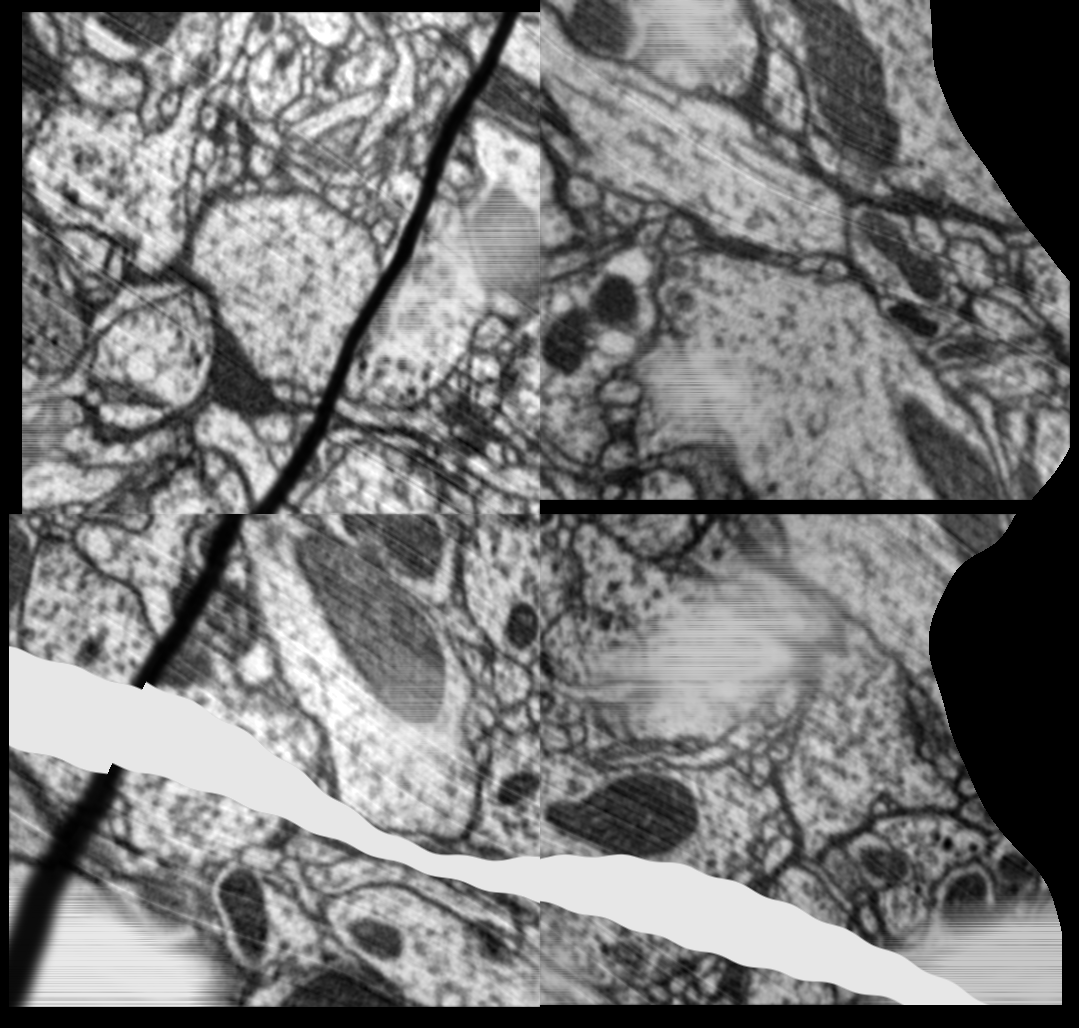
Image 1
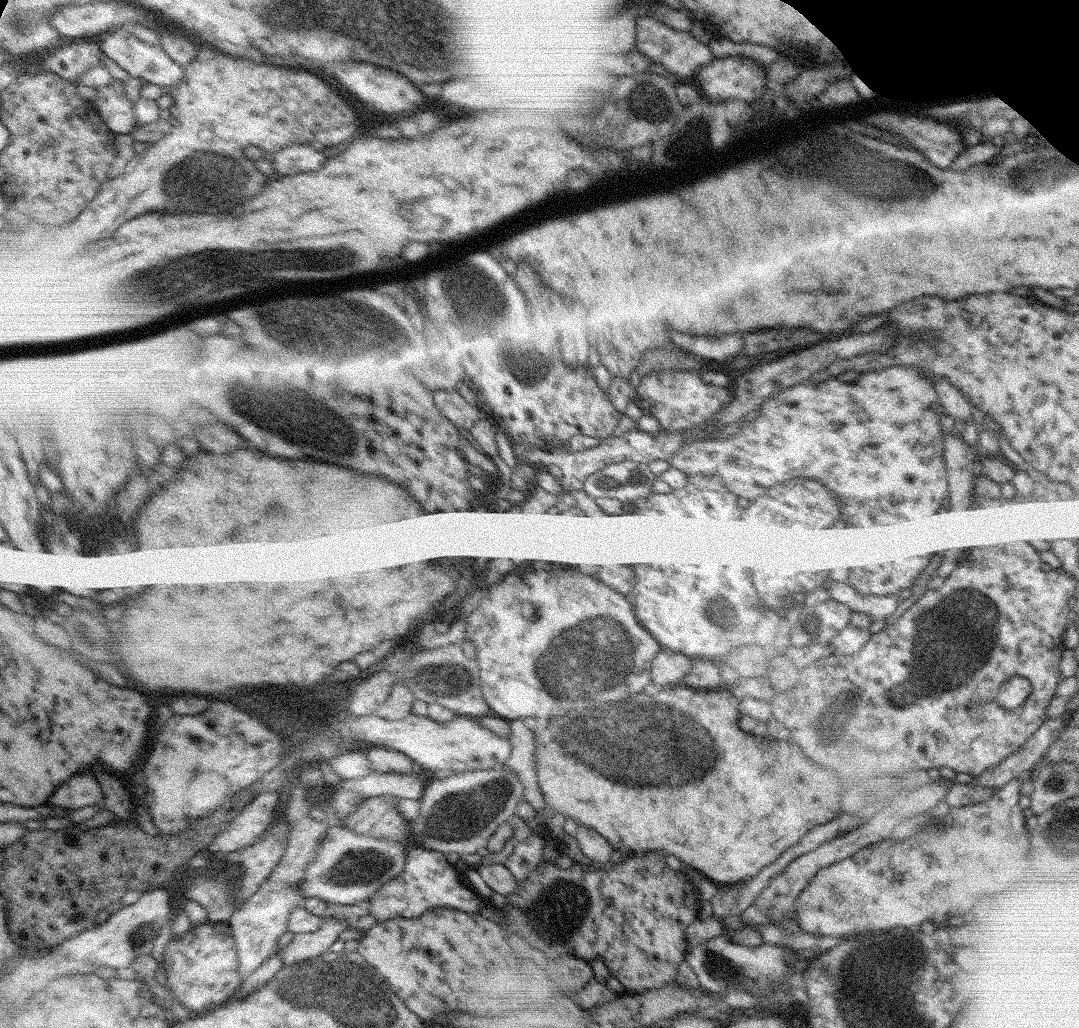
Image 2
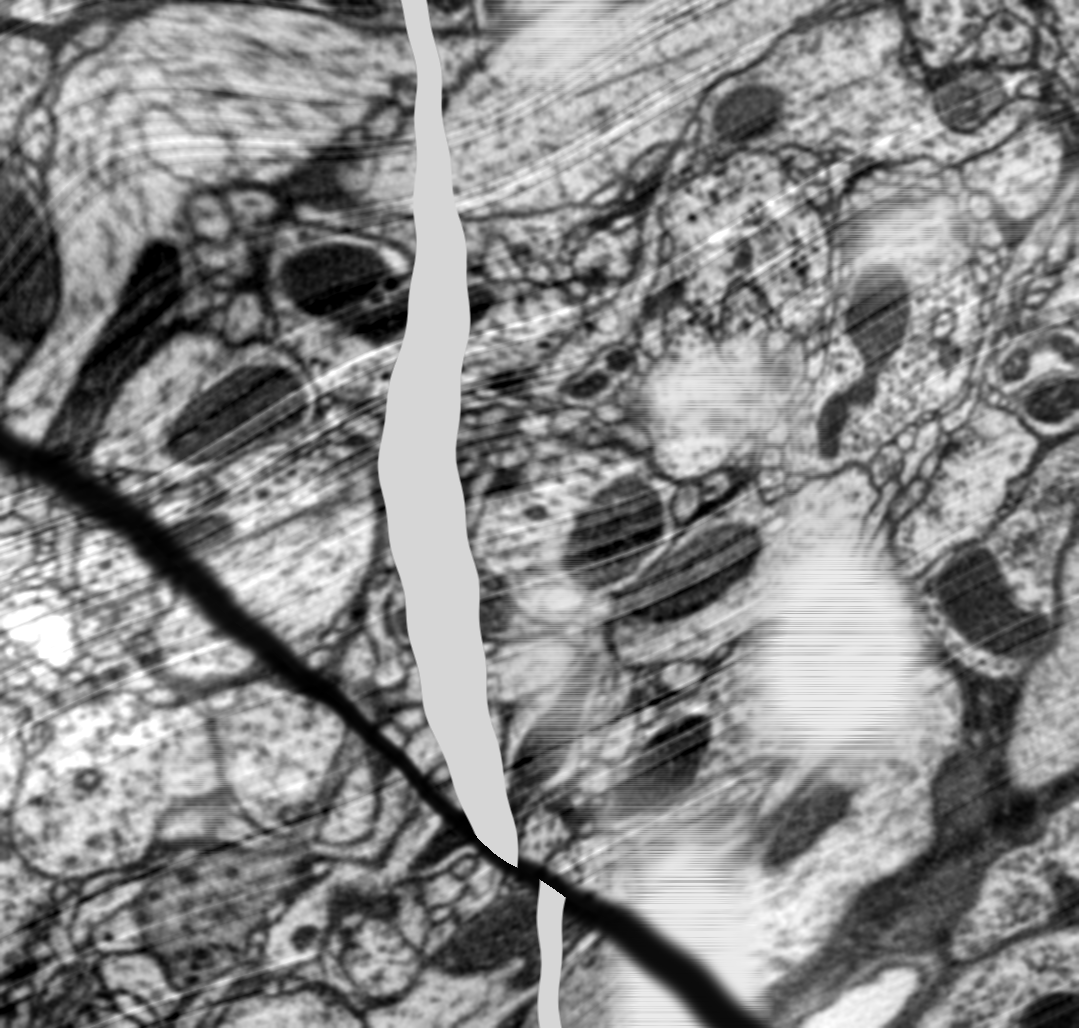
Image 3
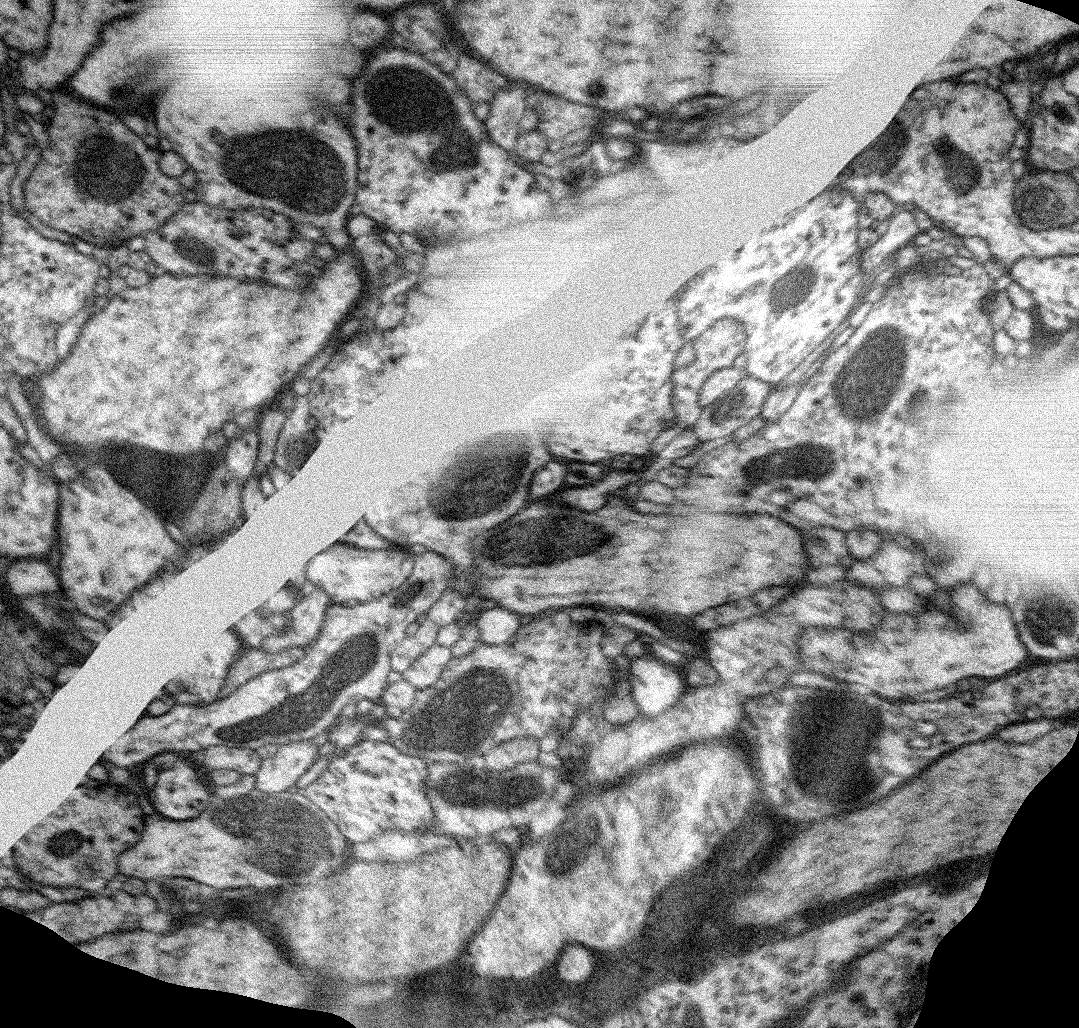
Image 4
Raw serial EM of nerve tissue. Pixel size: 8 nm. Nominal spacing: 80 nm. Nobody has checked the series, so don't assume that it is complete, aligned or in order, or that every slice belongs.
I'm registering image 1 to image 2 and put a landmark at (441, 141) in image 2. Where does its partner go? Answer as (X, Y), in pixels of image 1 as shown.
(775, 164)

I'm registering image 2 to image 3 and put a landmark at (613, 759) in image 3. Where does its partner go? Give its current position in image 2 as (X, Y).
(513, 867)

